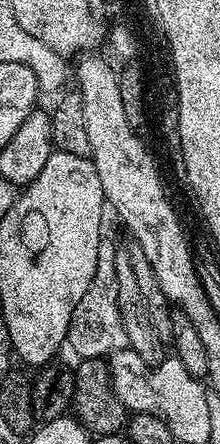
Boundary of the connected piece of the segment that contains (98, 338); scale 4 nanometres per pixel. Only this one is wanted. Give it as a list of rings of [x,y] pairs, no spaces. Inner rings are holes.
[[[109,238],[102,239],[99,246],[99,258],[95,262],[95,278],[91,278],[91,286],[87,286],[87,294],[79,298],[79,306],[75,306],[75,314],[71,314],[67,344],[78,352],[81,360],[90,360],[96,356],[108,358],[114,352],[129,346],[127,330],[119,314],[119,281],[115,278],[117,250],[116,243],[112,244]]]

